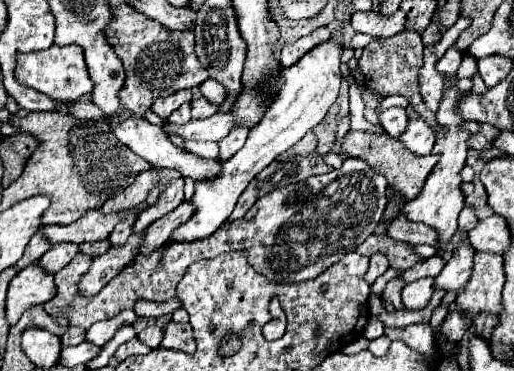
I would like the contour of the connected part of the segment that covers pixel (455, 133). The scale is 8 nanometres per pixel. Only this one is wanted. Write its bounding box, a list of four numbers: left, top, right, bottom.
[402,83,468,251]

